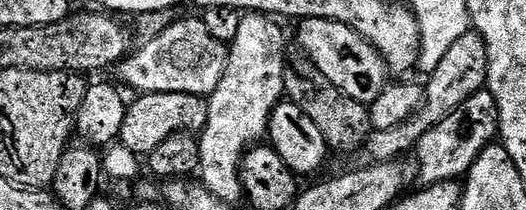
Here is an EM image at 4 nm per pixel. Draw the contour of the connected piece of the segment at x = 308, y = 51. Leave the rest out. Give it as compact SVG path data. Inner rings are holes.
M320 17L306 18L300 25L303 25L299 29L299 41L303 44L302 52L310 57L312 63L321 71L321 75L325 75L325 79L329 79L329 83L336 85L345 96L370 103L377 99L377 95L381 95L383 89L387 88L389 70L383 54L370 41L362 37L356 29L340 21L330 21Z

